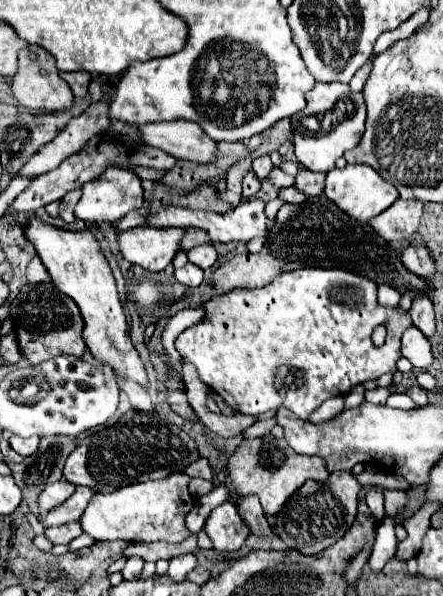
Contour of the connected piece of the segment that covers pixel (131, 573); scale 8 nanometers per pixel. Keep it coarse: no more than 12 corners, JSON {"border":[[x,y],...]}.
{"border":[[130,557],[122,575],[140,579],[144,559]]}

